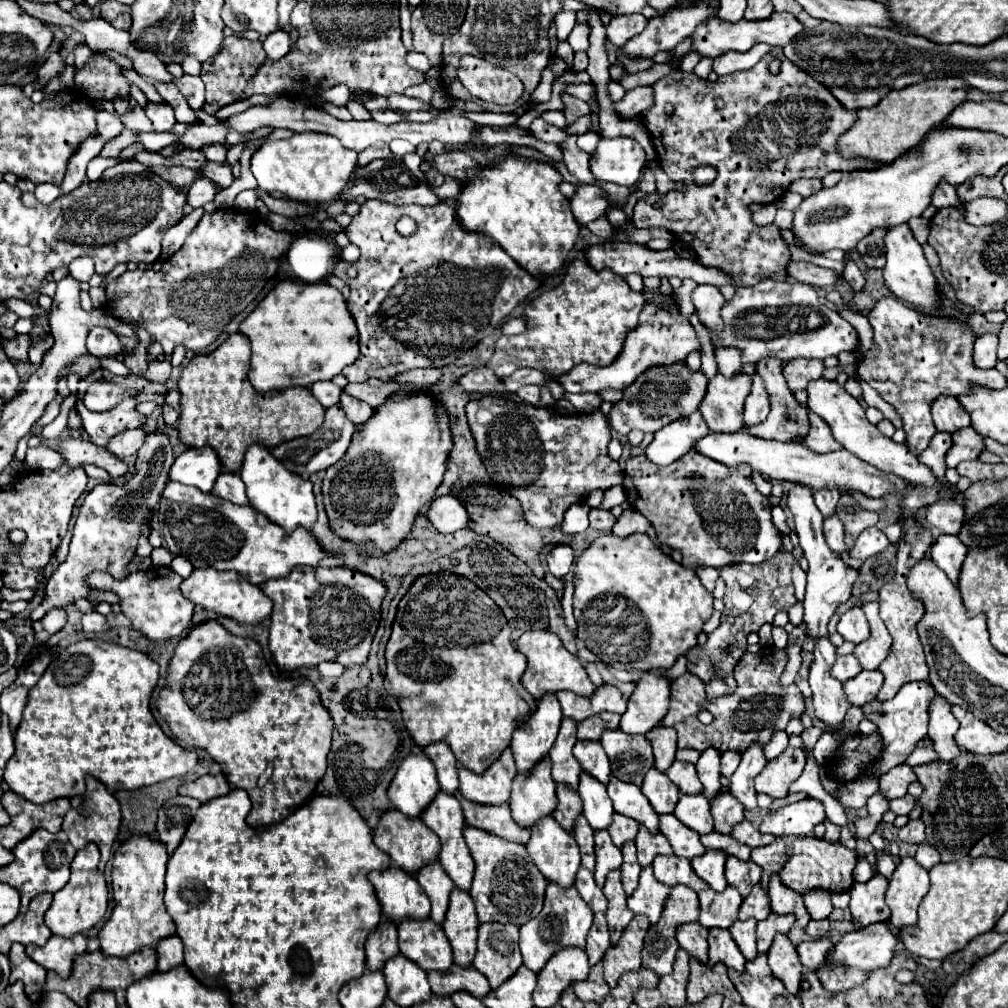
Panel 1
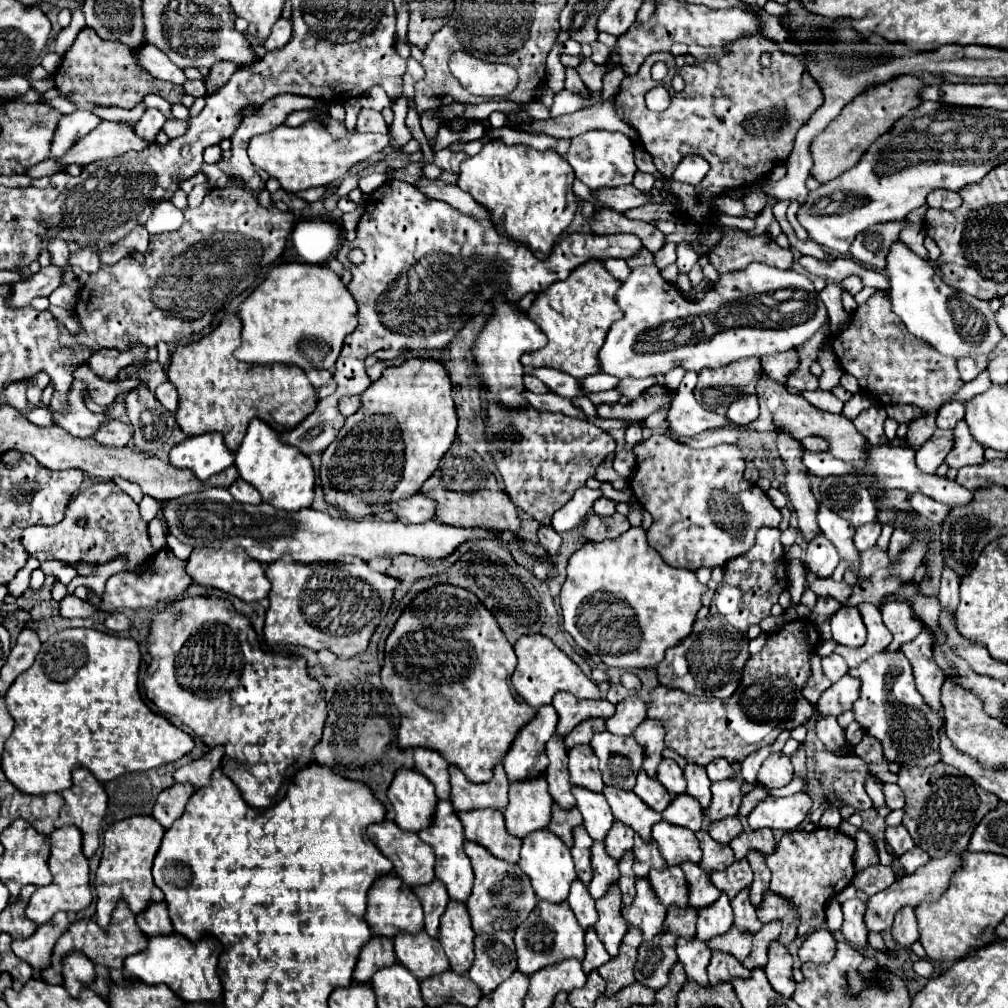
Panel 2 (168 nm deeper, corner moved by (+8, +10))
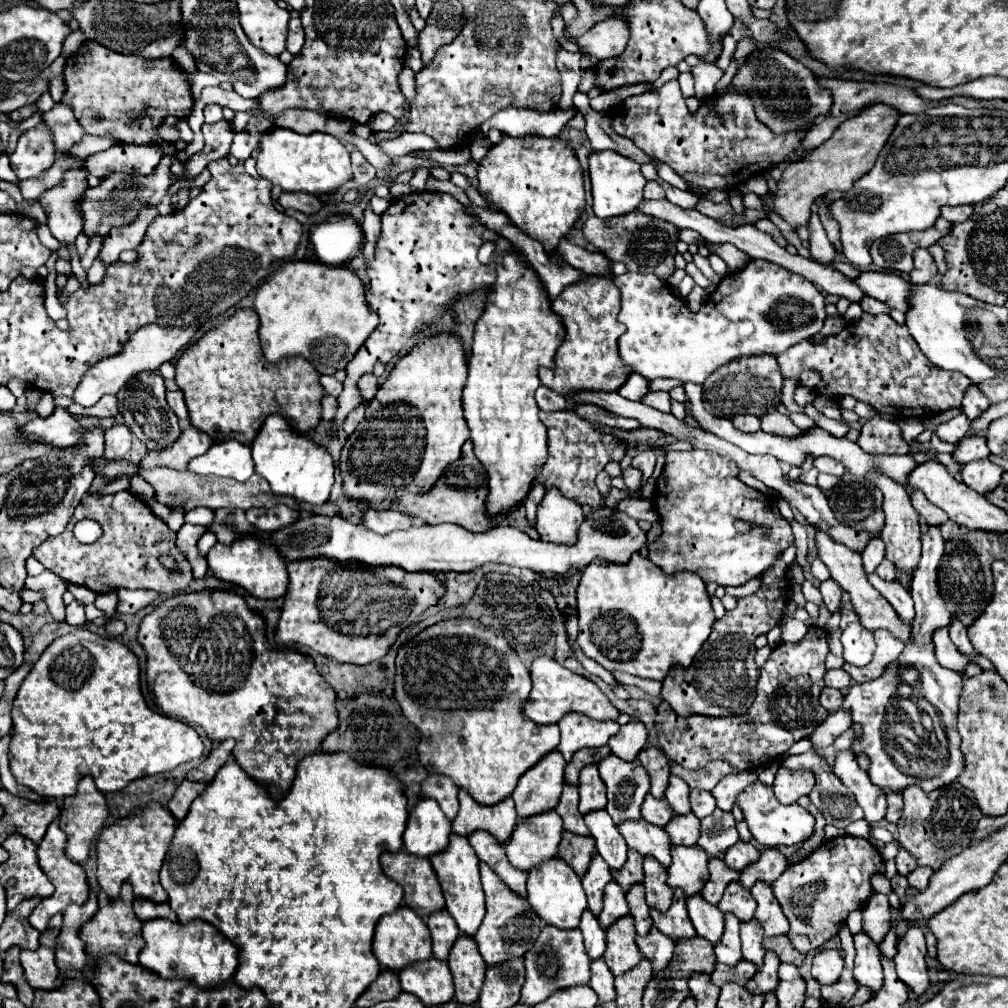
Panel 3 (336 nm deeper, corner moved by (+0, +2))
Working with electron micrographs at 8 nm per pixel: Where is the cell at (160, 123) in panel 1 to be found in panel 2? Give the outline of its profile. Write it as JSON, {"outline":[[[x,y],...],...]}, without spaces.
{"outline":[[[146,108],[144,116],[142,116],[142,118],[138,120],[138,124],[136,124],[136,132],[138,132],[138,136],[146,138],[148,142],[154,142],[154,140],[156,140],[156,134],[158,134],[160,128],[164,126],[164,122],[166,122],[166,116],[164,116],[160,110],[156,110],[156,108]]]}

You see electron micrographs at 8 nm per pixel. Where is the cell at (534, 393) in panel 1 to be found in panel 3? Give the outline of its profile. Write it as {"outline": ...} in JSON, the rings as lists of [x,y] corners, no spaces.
{"outline":[[[540,386],[536,390],[536,402],[540,406],[540,410],[544,412],[552,412],[552,410],[566,410],[568,408],[568,402],[564,396],[556,394],[554,390],[548,390],[546,386]]]}

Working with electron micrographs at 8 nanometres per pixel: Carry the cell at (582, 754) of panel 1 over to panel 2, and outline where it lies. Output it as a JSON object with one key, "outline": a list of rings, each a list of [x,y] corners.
{"outline":[[[584,744],[584,746],[576,746],[572,750],[568,750],[568,770],[570,770],[570,782],[576,786],[584,786],[588,790],[594,792],[602,792],[602,774],[598,770],[598,762],[596,762],[596,754],[592,754],[592,746]]]}

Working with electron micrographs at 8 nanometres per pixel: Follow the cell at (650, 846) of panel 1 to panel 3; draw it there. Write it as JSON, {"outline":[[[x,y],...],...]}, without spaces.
{"outline":[[[644,858],[644,888],[646,888],[646,902],[650,908],[658,912],[666,912],[672,904],[672,890],[666,884],[666,868],[656,862],[654,858]]]}

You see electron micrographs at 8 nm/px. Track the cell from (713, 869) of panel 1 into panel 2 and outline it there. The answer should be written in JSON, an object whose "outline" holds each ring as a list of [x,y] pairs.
{"outline":[[[684,862],[684,864],[680,864],[680,868],[684,870],[686,880],[690,884],[690,900],[688,900],[688,904],[692,908],[708,906],[720,896],[720,890],[716,890],[716,886],[712,886],[710,874],[704,874],[704,870],[700,870],[700,864]]]}

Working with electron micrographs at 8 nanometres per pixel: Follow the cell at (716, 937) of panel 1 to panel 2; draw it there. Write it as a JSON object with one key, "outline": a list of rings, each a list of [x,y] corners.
{"outline":[[[722,950],[712,952],[712,960],[708,964],[710,984],[726,982],[734,976],[748,976],[748,974],[750,974],[750,970],[742,962],[736,962],[736,958],[732,958],[732,954],[724,954]]]}

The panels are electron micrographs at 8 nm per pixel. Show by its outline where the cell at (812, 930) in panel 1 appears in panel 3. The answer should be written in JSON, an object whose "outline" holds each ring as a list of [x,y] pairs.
{"outline":[[[854,836],[830,840],[802,862],[788,866],[786,872],[772,884],[772,892],[790,920],[788,938],[792,946],[802,954],[808,954],[832,940],[838,934],[838,928],[846,922],[848,914],[864,908],[864,902],[872,896],[874,888],[870,878],[884,872],[886,868],[880,852],[868,840]]]}

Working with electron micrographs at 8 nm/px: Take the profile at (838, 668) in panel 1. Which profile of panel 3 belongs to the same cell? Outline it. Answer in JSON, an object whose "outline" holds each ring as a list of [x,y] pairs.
{"outline":[[[840,668],[840,670],[828,670],[824,676],[824,684],[828,688],[836,688],[836,690],[846,690],[850,686],[850,676]]]}

